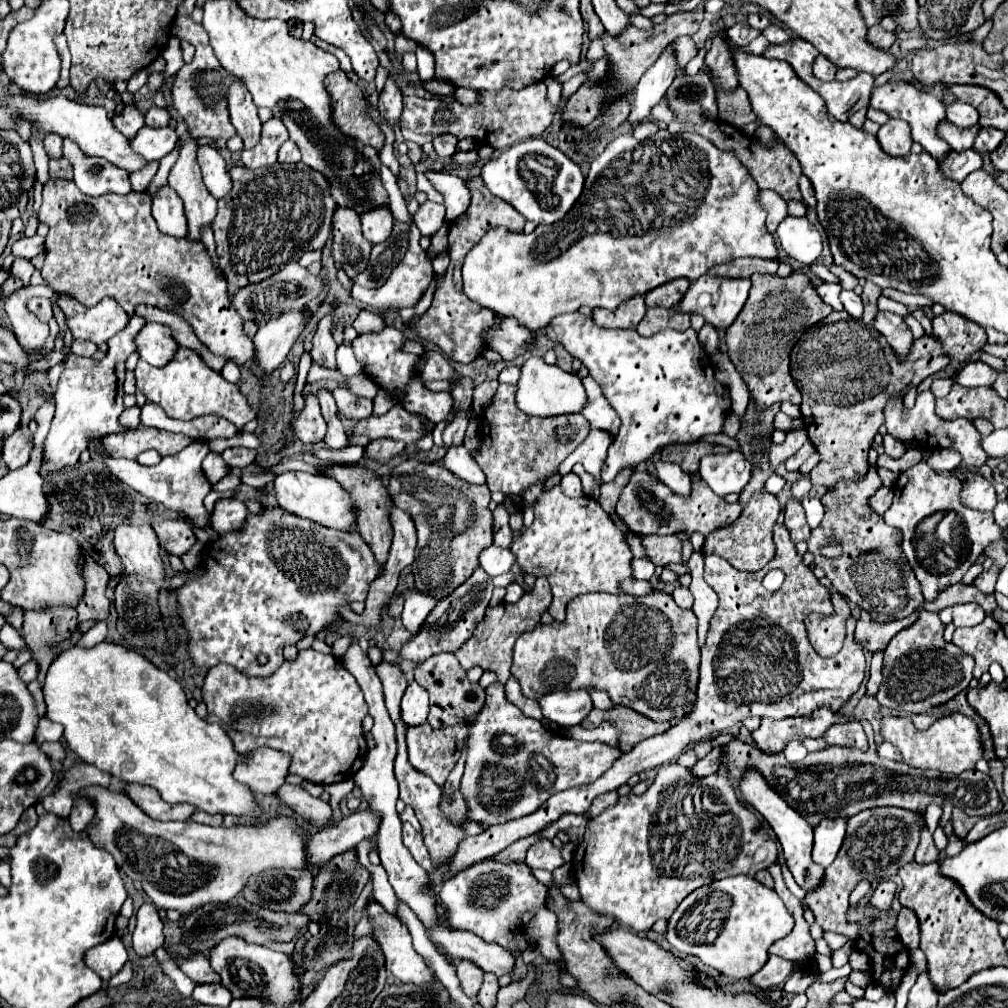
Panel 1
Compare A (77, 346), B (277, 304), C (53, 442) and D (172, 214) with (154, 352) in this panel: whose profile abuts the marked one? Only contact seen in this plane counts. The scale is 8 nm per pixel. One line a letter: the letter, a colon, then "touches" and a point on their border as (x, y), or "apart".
A: apart
B: apart
C: touches (137, 336)
D: apart

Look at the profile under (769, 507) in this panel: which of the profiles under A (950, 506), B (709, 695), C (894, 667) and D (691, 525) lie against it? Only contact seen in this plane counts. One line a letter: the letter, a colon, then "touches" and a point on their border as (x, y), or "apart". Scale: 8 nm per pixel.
A: apart
B: touches (745, 570)
C: apart
D: touches (730, 523)

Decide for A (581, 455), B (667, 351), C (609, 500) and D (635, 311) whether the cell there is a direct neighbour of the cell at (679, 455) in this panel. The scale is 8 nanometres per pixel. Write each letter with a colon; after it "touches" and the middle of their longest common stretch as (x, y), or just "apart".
A: apart
B: touches (678, 442)
C: apart
D: apart

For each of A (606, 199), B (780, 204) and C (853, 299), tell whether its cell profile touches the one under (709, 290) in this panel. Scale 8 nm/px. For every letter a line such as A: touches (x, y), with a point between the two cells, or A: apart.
A: touches (699, 277)
B: apart
C: apart

